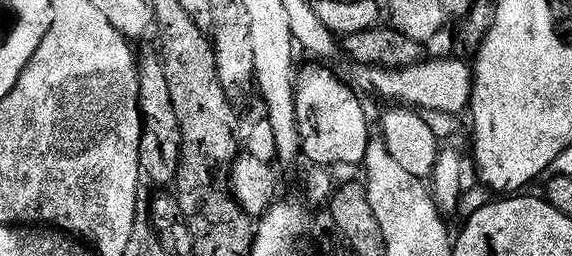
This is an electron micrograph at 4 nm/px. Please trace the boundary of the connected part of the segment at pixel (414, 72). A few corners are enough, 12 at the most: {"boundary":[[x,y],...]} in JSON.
{"boundary":[[466,61],[400,70],[355,66],[354,85],[391,104],[461,115],[475,86]]}

